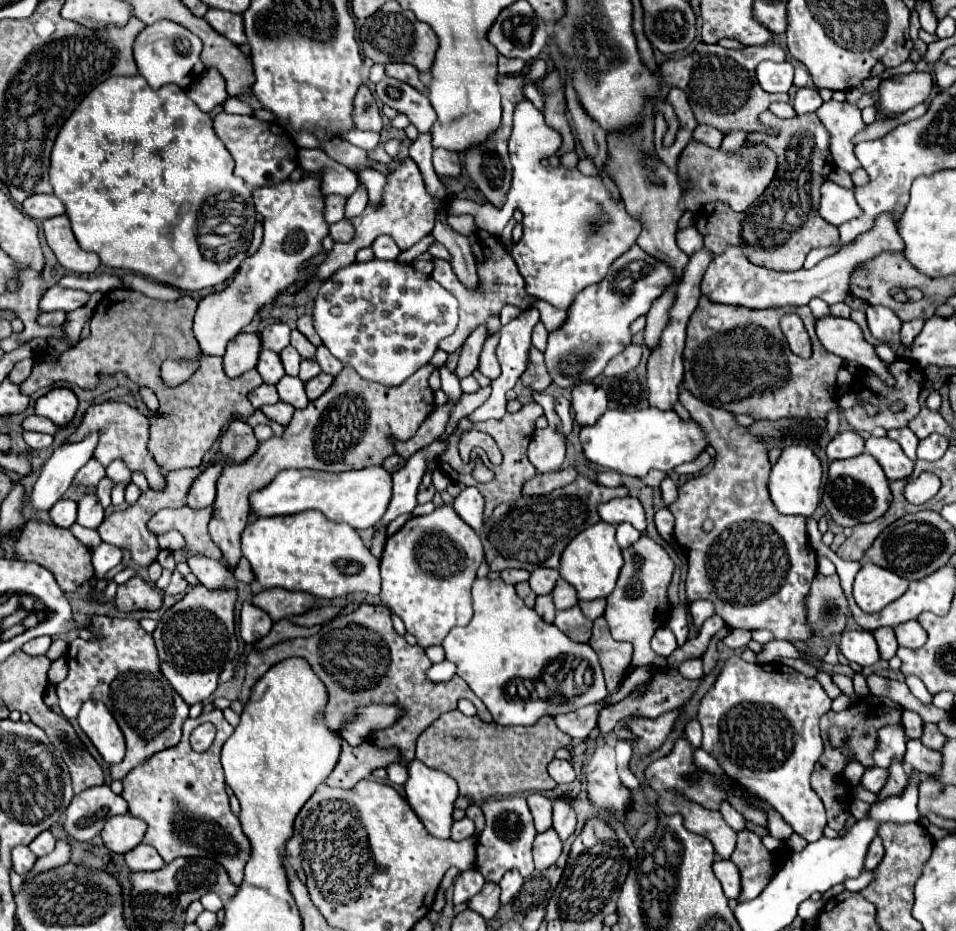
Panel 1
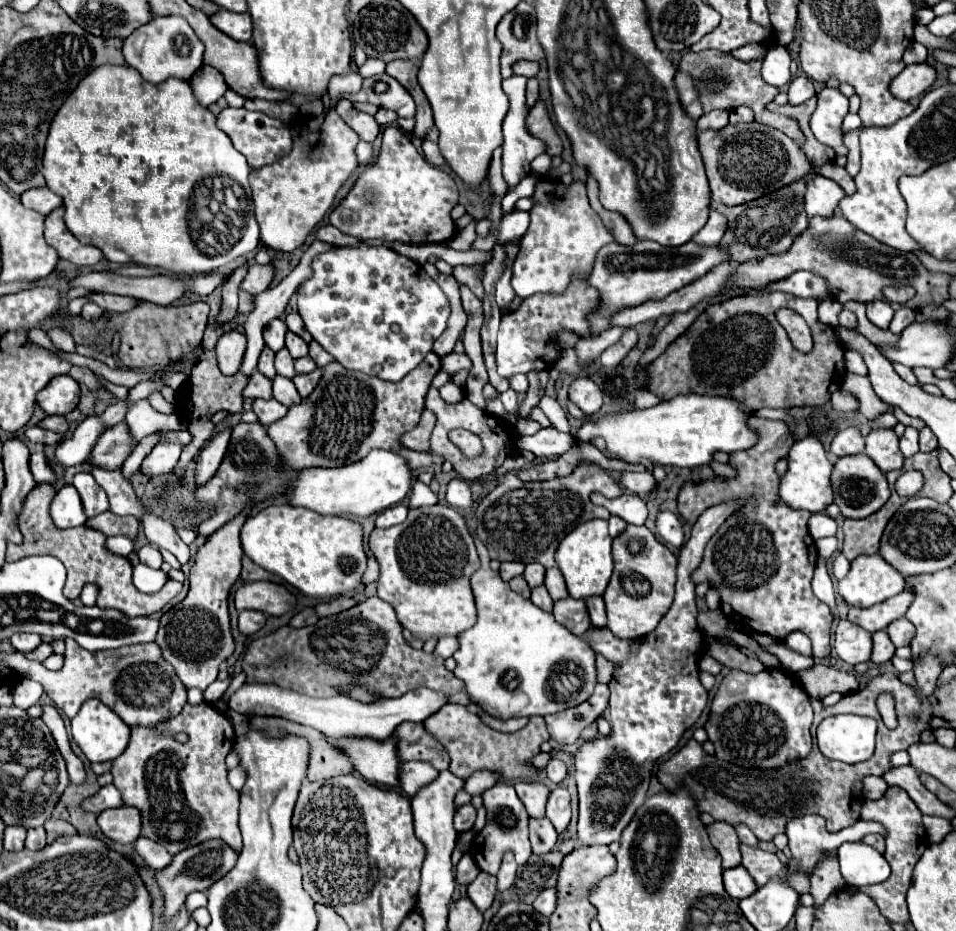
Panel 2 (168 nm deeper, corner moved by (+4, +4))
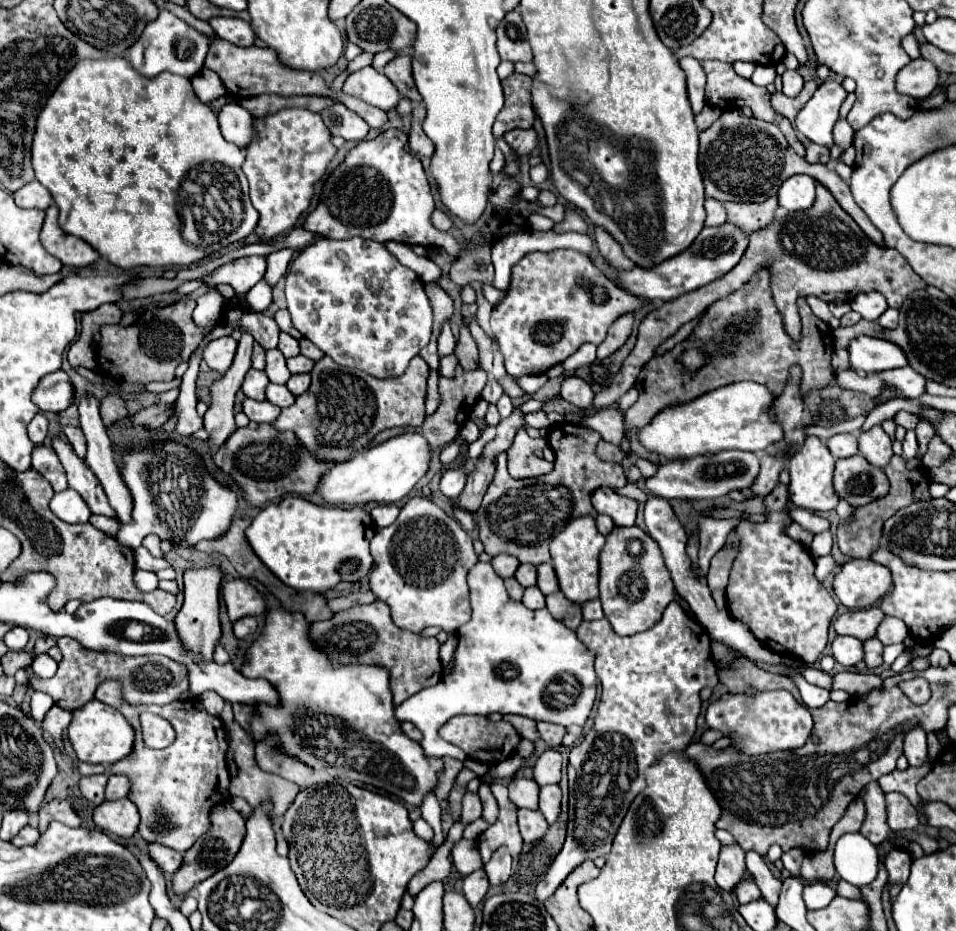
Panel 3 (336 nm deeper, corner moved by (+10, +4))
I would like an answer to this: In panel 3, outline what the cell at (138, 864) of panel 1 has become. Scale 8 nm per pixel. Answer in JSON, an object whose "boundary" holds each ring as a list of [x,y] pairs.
{"boundary":[[[150,843],[148,853],[152,853],[152,859],[156,859],[158,867],[164,869],[164,873],[176,873],[182,867],[182,853],[174,851],[170,847],[164,847],[160,843]]]}

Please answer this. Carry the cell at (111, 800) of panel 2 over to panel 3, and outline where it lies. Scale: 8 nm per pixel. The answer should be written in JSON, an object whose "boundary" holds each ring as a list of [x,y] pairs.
{"boundary":[[[110,775],[106,785],[106,799],[122,799],[130,791],[130,779],[126,775]]]}

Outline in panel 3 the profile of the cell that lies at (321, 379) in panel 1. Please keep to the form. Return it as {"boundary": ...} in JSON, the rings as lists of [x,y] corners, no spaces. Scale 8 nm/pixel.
{"boundary":[[[292,375],[292,377],[288,379],[286,387],[290,389],[292,395],[298,397],[298,395],[302,395],[302,393],[308,391],[308,387],[310,387],[310,375]]]}

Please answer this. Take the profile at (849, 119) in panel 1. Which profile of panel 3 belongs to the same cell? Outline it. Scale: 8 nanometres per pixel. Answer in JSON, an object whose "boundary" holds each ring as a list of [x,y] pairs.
{"boundary":[[[838,81],[820,83],[814,97],[796,115],[796,129],[810,141],[832,147],[832,129],[838,121],[838,111],[846,95],[846,89]]]}

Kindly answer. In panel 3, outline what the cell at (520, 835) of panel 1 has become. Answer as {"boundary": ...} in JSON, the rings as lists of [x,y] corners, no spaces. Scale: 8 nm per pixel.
{"boundary":[[[494,781],[490,785],[490,789],[492,789],[496,801],[498,801],[500,813],[498,813],[498,821],[494,825],[490,825],[476,839],[484,863],[502,845],[506,845],[510,849],[512,857],[516,857],[520,853],[520,849],[522,849],[522,835],[520,835],[518,823],[516,823],[516,811],[518,811],[518,807],[508,799],[508,789],[506,789],[506,785],[502,781]]]}

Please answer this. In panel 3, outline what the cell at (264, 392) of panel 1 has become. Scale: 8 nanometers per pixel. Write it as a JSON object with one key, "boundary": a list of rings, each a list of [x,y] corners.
{"boundary":[[[250,369],[250,371],[246,373],[244,383],[242,383],[242,391],[244,391],[246,397],[252,397],[252,399],[256,399],[256,401],[264,401],[264,399],[266,399],[264,391],[266,391],[268,383],[270,383],[270,381],[268,381],[268,377],[266,377],[264,371]]]}

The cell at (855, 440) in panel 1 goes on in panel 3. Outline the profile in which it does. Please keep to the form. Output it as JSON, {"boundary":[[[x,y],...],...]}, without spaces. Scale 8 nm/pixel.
{"boundary":[[[840,433],[828,439],[828,449],[834,457],[852,457],[858,453],[858,439],[854,433]]]}

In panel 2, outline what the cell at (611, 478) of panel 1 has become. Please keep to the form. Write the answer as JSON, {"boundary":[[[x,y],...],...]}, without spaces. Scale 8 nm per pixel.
{"boundary":[[[644,471],[644,473],[622,473],[618,483],[626,491],[642,495],[642,493],[650,493],[650,489],[656,485],[656,479],[648,471]]]}

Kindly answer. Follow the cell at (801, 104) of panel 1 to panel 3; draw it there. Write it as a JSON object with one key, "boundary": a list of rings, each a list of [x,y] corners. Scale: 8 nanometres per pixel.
{"boundary":[[[784,71],[784,73],[782,73],[782,83],[784,83],[784,87],[782,87],[784,95],[796,97],[796,95],[802,91],[804,79],[800,77],[798,71]]]}

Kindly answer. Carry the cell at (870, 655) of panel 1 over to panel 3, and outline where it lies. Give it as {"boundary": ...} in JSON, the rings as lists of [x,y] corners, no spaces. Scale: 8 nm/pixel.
{"boundary":[[[838,635],[832,643],[832,651],[834,651],[834,659],[846,667],[854,667],[864,657],[862,641],[858,641],[854,637],[840,637]]]}

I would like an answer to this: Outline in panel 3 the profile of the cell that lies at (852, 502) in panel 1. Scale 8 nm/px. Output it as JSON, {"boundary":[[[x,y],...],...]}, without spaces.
{"boundary":[[[852,455],[836,459],[834,489],[840,499],[846,499],[854,507],[862,507],[884,497],[890,483],[882,469],[870,465],[862,455]]]}

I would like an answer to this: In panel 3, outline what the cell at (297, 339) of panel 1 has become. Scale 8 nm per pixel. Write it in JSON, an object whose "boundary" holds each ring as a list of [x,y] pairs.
{"boundary":[[[286,333],[280,335],[280,343],[278,343],[278,349],[282,351],[284,357],[296,357],[300,355],[300,347],[298,347],[298,341]]]}

